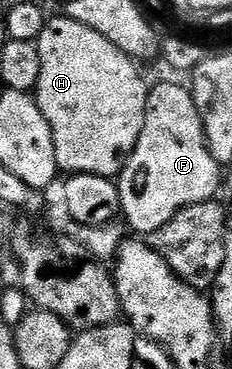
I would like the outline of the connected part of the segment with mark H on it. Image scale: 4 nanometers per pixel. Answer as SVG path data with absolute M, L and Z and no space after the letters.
M64 16L50 17L36 43L41 67L35 97L47 124L51 124L58 171L66 175L94 174L116 179L139 140L139 132L143 132L150 83L145 83L144 76L137 71L138 63L134 59L115 48L107 36L99 36L95 28L79 24L79 20Z

